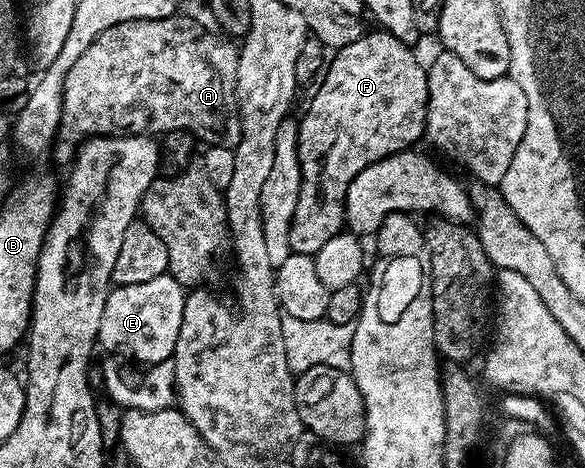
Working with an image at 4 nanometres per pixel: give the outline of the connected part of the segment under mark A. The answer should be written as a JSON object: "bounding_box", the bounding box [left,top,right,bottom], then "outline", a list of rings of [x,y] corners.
{"bounding_box":[62,16,241,147],"outline":[[[180,16],[170,18],[138,18],[137,20],[125,20],[121,24],[113,24],[81,52],[77,64],[69,68],[69,72],[63,81],[63,120],[62,129],[72,130],[75,134],[82,136],[162,136],[170,130],[188,130],[195,135],[200,143],[213,146],[235,147],[241,140],[241,124],[239,123],[239,103],[235,92],[235,81],[237,80],[237,64],[239,55],[234,41],[224,40],[218,33],[206,34],[199,26],[186,22]]]}

